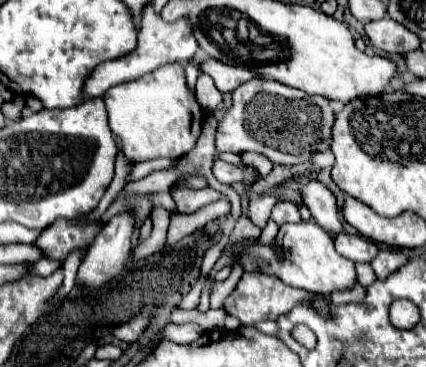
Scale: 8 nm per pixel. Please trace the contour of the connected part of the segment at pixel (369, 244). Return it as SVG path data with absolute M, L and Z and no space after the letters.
M341 233L335 237L335 249L355 263L371 263L379 253L379 247L373 241L349 233Z

